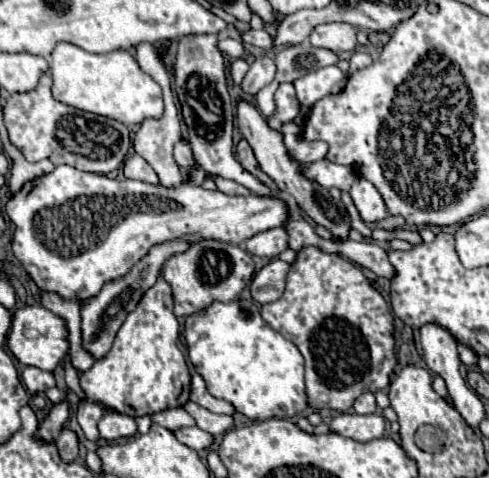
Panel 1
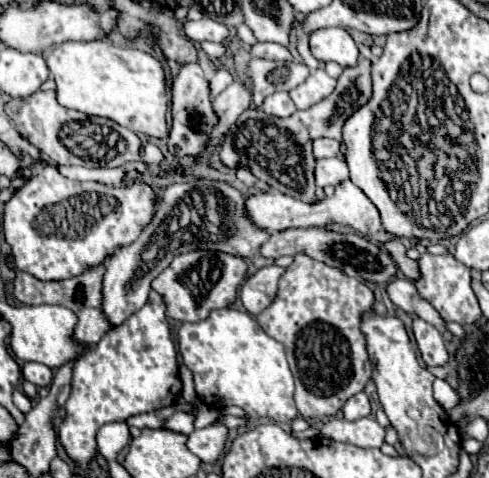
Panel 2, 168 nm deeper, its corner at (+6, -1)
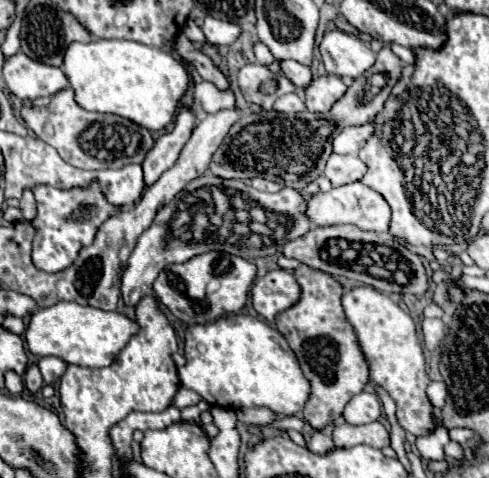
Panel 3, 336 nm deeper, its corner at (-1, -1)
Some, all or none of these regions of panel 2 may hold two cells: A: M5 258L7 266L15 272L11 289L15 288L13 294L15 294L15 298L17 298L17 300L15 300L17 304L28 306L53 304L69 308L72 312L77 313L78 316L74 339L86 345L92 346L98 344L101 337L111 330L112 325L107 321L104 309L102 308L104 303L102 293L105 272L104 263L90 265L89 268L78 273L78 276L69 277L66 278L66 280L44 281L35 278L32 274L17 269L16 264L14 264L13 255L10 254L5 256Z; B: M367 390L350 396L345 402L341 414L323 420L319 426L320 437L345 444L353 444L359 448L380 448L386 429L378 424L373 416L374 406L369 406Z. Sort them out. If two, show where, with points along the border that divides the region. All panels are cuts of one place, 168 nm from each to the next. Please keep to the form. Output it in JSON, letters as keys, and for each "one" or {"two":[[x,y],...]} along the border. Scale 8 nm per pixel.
{"A":"one","B":{"two":[[372,416],[363,416],[350,421],[340,417]]}}

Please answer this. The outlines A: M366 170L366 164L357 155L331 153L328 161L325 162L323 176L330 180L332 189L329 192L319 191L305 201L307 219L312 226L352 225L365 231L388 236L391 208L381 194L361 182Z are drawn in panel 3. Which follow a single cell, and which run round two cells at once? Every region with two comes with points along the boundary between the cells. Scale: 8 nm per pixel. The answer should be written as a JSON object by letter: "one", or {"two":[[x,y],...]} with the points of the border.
{"A":{"two":[[360,181],[356,180],[332,187]]}}

